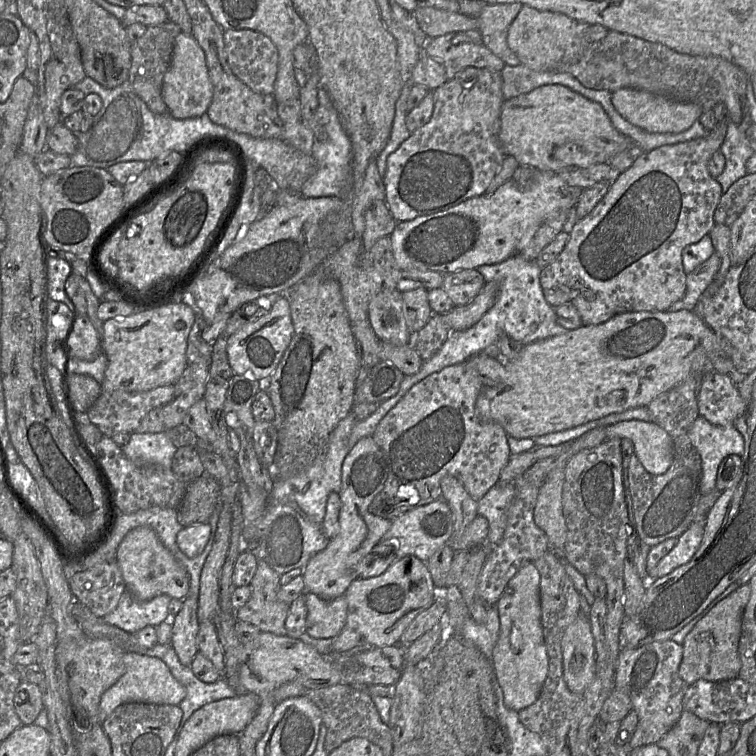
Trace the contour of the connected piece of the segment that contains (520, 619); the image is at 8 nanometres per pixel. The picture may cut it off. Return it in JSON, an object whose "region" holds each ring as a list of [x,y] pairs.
{"region":[[[526,564],[516,573],[495,606],[500,631],[491,661],[505,706],[519,712],[538,699],[548,674],[548,655],[541,624],[540,574],[534,564]]]}

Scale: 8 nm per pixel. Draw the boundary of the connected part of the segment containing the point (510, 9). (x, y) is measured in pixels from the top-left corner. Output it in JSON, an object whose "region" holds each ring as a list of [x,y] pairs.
{"region":[[[499,3],[485,5],[476,16],[478,21],[477,30],[481,35],[482,43],[497,55],[506,65],[520,65],[520,61],[515,53],[509,48],[507,43],[508,29],[519,11],[523,7],[521,3]]]}

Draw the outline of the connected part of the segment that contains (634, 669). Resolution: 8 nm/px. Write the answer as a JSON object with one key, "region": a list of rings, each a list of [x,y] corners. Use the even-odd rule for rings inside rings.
{"region":[[[673,640],[653,642],[638,648],[621,648],[616,666],[616,687],[626,693],[642,729],[642,746],[657,743],[680,719],[688,684],[679,675],[683,647]]]}

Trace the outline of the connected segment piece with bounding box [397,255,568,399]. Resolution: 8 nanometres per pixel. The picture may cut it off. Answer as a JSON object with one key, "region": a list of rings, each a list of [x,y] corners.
{"region":[[[518,255],[511,256],[500,263],[478,267],[477,270],[484,276],[486,282],[495,281],[499,285],[495,304],[472,327],[451,331],[442,348],[429,360],[424,361],[416,374],[405,376],[397,393],[398,399],[429,375],[447,366],[463,363],[489,348],[496,347],[498,340],[504,335],[527,345],[566,333],[568,330],[557,323],[558,316],[555,308],[544,297],[540,284],[541,269],[534,260],[528,261]]]}

